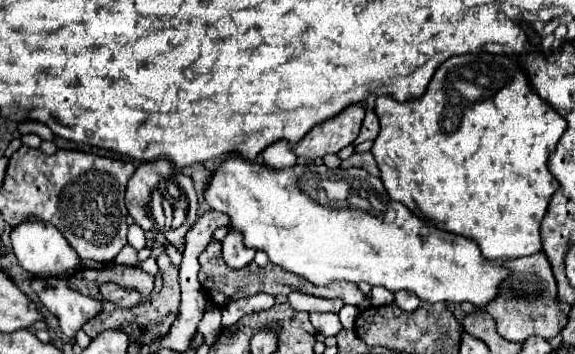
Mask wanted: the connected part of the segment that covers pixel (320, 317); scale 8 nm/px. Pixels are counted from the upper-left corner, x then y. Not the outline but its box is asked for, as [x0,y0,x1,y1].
[309,313,344,337]

